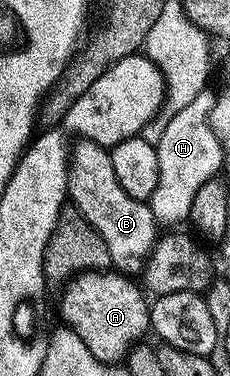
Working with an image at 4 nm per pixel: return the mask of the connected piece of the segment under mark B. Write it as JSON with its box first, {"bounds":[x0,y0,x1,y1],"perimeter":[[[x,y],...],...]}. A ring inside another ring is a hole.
{"bounds":[67,141,157,277],"perimeter":[[[86,141],[70,154],[67,175],[67,194],[75,202],[78,214],[91,226],[109,249],[111,267],[126,277],[139,277],[147,268],[147,260],[155,248],[157,224],[150,206],[144,200],[129,197],[113,173],[110,150],[99,143]],[[137,275],[137,276],[133,276]]]}

